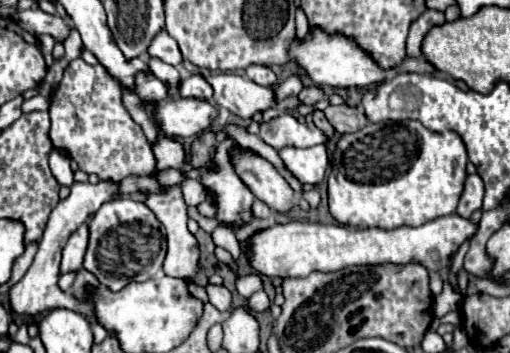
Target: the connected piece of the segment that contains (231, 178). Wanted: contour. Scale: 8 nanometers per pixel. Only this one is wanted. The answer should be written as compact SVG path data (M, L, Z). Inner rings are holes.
M228 137L226 141L222 141L218 145L216 159L214 159L214 163L218 165L218 171L208 169L200 175L200 179L206 185L206 189L210 189L218 195L218 201L216 201L218 219L228 221L228 223L236 223L236 221L242 223L242 221L252 219L250 205L254 201L254 195L238 179L238 175L234 173L234 169L230 165L228 153L230 153L232 145L234 145L232 137Z

